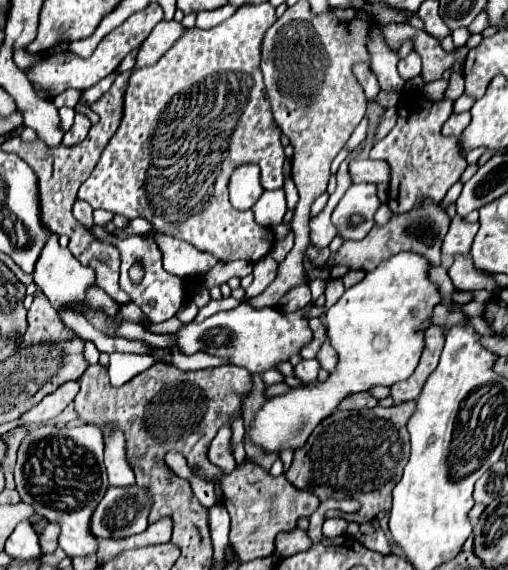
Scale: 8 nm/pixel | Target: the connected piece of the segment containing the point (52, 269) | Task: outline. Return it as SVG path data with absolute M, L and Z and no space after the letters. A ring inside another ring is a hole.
M49 233L49 235L53 235L53 239L49 239L49 243L45 245L45 251L41 253L41 259L37 261L37 267L35 267L35 273L33 273L33 279L35 279L37 287L47 295L49 303L55 309L73 309L73 311L79 311L79 313L85 313L87 309L93 309L91 303L87 301L85 293L87 293L89 287L95 285L95 271L91 267L81 265L71 255L69 249L59 247L55 233Z

